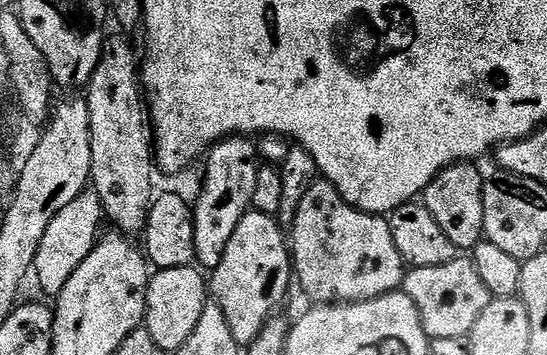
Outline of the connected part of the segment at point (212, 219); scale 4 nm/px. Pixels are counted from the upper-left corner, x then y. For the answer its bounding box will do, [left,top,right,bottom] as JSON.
[192,135,258,270]

